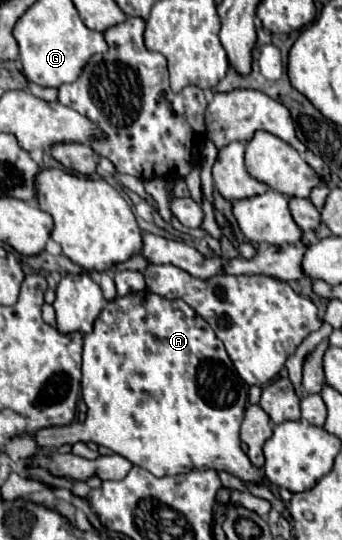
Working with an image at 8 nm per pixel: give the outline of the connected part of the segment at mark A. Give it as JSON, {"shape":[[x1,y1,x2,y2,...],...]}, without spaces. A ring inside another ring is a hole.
{"shape":[[143,291,115,297,105,305,95,319,93,333,83,337,81,394,87,406,87,419,83,423,73,423,71,427,41,429,35,435,37,445,43,449,57,449,65,443,93,441,127,457,133,465,139,465,157,477,209,467,227,471,243,481,259,483,261,471,249,463,239,439,249,385,235,373,223,343,215,337,203,317,179,299,161,301,153,297,155,295]]}

